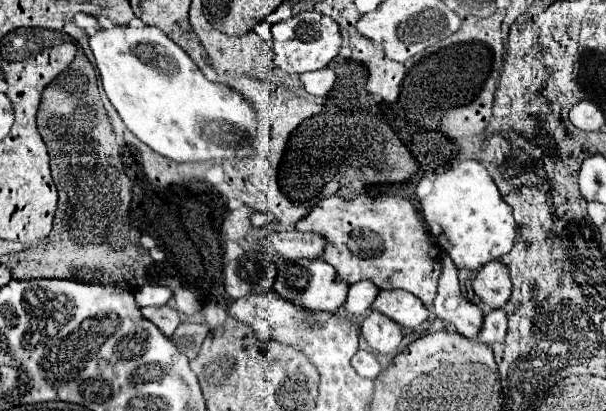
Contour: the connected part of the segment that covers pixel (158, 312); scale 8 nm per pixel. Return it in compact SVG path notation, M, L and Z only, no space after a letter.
M157 306L157 308L141 308L143 316L147 320L151 320L165 336L173 336L175 328L179 326L181 318L177 314L177 310L169 308L169 306Z

